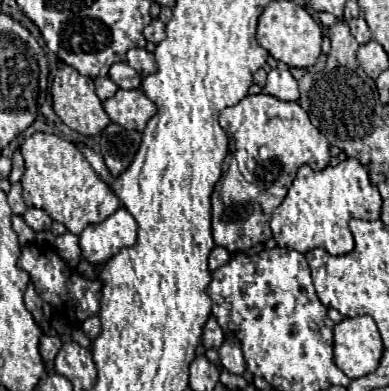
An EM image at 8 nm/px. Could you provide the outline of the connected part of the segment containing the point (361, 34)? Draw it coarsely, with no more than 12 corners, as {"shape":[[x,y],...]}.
{"shape":[[362,16],[348,20],[348,28],[358,44],[372,40]]}

